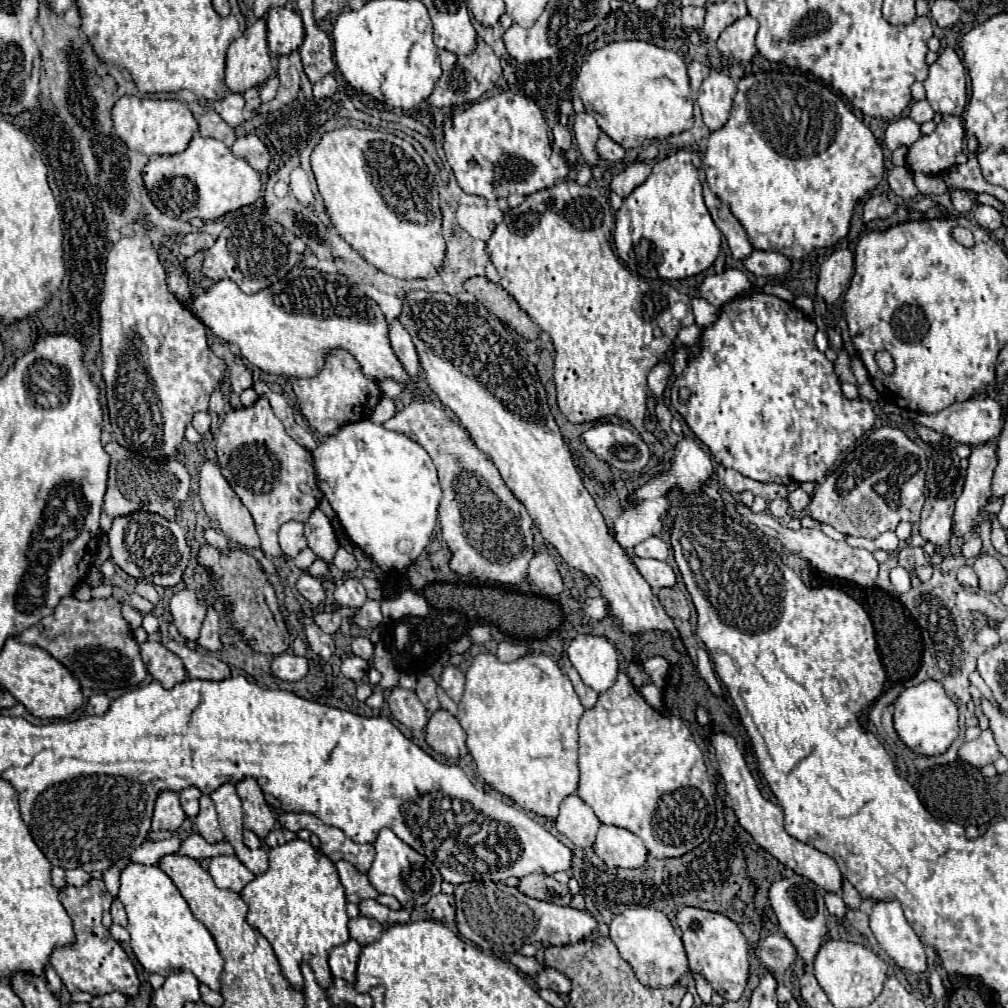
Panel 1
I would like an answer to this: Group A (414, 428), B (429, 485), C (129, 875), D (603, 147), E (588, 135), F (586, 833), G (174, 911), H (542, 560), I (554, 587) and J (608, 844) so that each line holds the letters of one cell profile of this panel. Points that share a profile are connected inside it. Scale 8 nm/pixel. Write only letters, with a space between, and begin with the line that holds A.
A
B
C G
D
E
F
H I
J

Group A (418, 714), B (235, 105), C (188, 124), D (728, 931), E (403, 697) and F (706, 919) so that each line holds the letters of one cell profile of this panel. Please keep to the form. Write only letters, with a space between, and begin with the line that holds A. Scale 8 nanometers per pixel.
A E
B
C
D F

